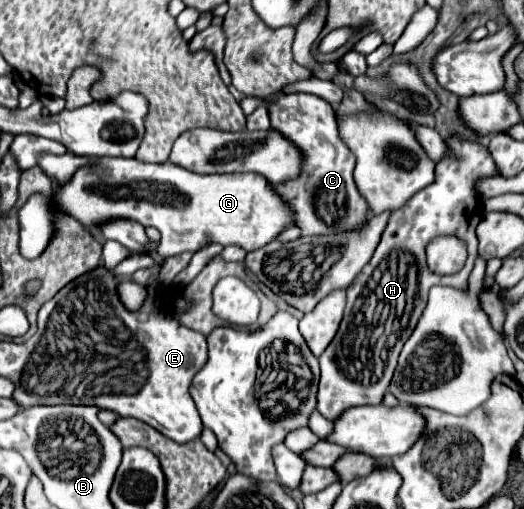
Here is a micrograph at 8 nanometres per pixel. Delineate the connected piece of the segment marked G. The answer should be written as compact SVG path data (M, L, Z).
M99 158L93 164L81 166L69 182L57 184L49 196L31 194L19 208L19 252L23 254L23 258L33 260L43 254L43 250L55 236L57 212L75 218L87 232L93 232L101 224L119 218L137 220L141 226L153 226L161 232L157 254L163 258L181 252L197 252L207 242L219 242L223 246L233 244L241 246L245 252L251 252L275 240L283 228L291 226L293 218L287 204L273 192L273 186L269 182L263 182L263 178L259 178L259 174L191 174L189 170L183 170L181 166L175 166L171 162L147 164L139 162L137 158Z

